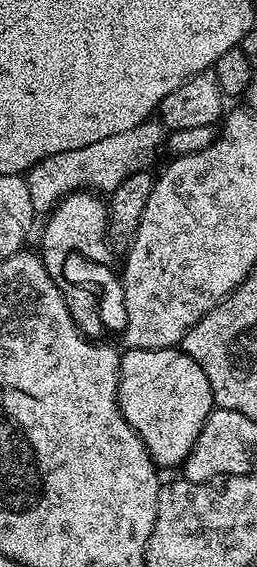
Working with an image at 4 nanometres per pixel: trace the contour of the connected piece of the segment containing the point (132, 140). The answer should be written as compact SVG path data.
M151 118L127 132L106 136L97 143L44 157L26 172L24 178L33 211L38 214L49 213L66 195L81 189L110 194L127 176L149 167L148 162L157 154L158 146L161 147L166 138L165 133L158 131L158 128L160 129L159 121Z

